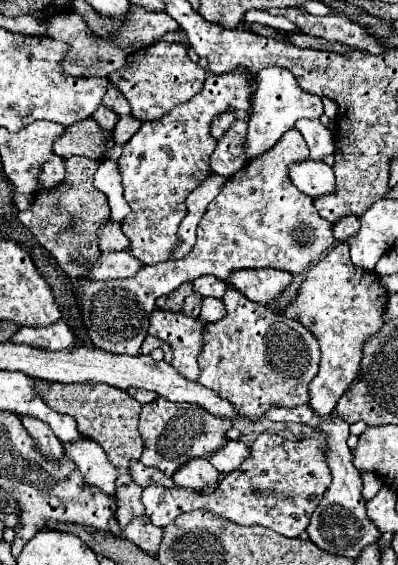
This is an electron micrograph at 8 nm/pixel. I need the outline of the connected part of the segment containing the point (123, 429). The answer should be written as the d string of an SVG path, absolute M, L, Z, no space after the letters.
M38 379L34 389L48 407L52 407L54 411L72 415L76 419L76 423L78 423L80 435L86 437L86 439L96 441L104 449L104 453L108 455L110 463L118 469L116 503L120 503L120 507L116 511L116 517L118 517L120 527L124 529L134 515L144 513L144 505L140 501L142 487L132 483L132 477L130 477L130 471L128 471L130 461L136 461L142 455L142 437L138 433L138 415L140 415L142 403L134 401L122 389L116 389L112 385L100 385L100 383L64 385L64 383L56 383L56 381Z

